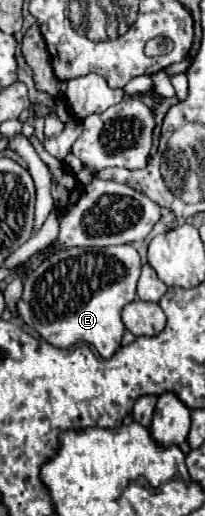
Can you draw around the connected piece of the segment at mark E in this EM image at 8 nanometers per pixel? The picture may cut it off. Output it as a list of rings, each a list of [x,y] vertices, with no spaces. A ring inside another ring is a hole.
[[[132,245],[62,249],[48,257],[36,271],[28,273],[18,313],[50,345],[72,347],[76,343],[90,343],[104,359],[110,359],[126,331],[120,313],[124,305],[136,299],[140,267],[140,255]]]

